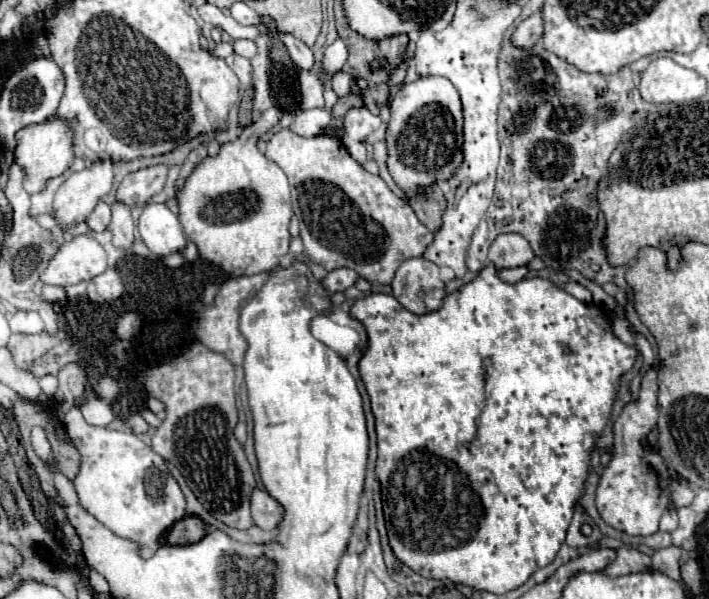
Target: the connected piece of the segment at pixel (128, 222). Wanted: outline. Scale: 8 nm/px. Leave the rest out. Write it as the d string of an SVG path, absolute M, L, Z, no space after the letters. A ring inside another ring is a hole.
M115 200L111 204L111 212L113 212L113 220L111 220L109 230L113 232L113 242L119 248L129 248L133 244L133 232L135 232L131 208L125 202Z

